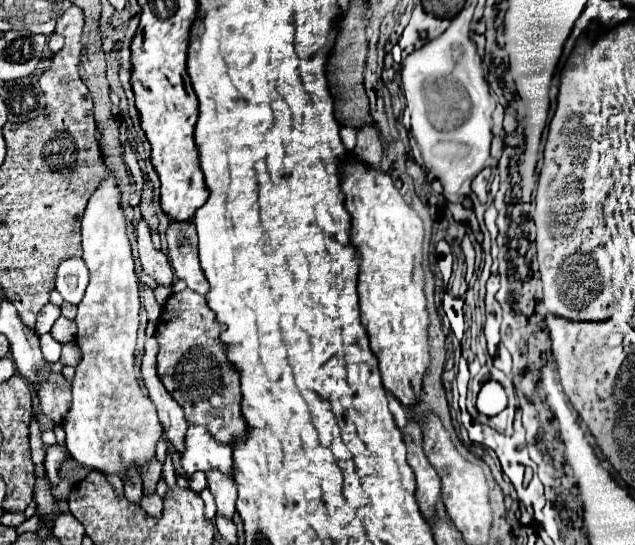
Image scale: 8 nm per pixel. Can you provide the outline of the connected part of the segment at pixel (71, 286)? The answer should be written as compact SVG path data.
M68 258L58 266L56 290L70 304L80 304L88 286L88 268L82 258Z

